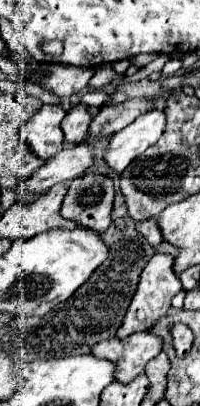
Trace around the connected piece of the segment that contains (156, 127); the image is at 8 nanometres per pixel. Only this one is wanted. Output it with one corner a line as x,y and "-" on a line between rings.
151,109
139,115
123,131
115,133
109,149
105,151
105,161
115,173
121,173
137,155
147,151
165,131
165,111

